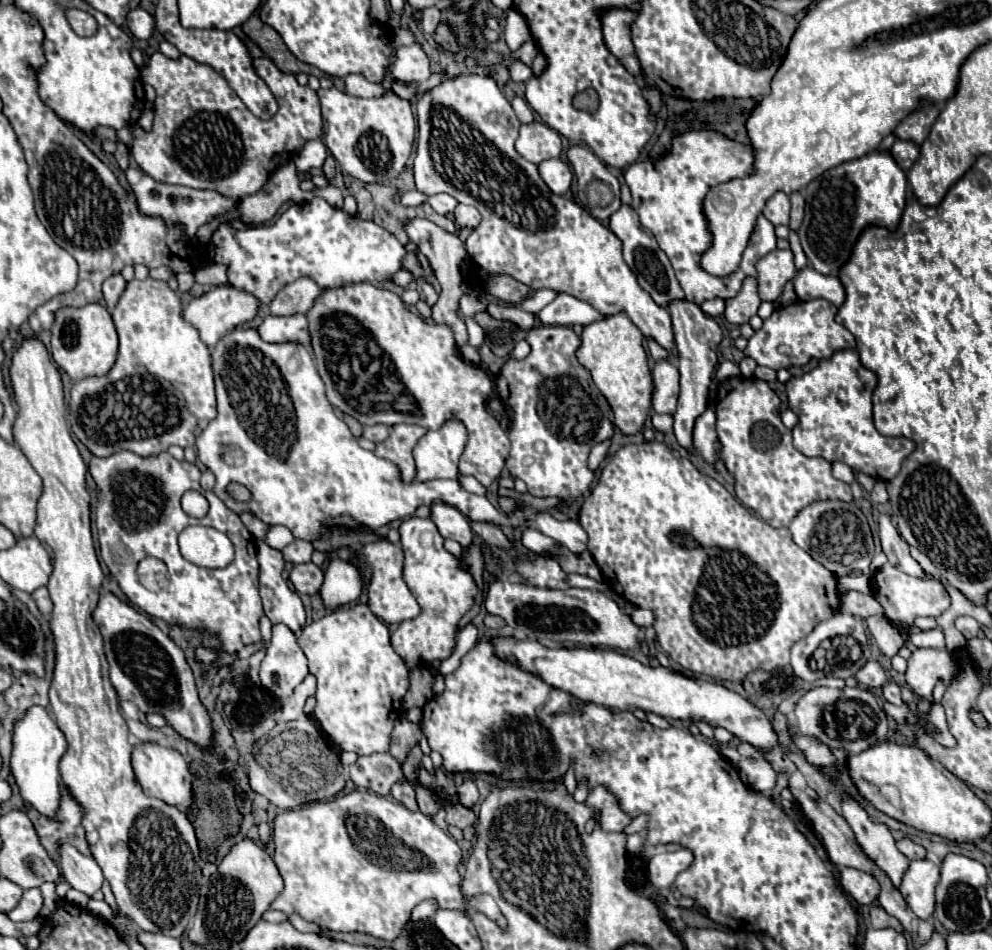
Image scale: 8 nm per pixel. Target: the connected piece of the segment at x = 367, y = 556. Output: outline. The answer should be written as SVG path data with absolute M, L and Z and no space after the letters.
M377 541L377 543L365 545L359 551L359 557L365 563L369 563L369 567L373 569L373 579L367 591L369 591L369 607L379 619L383 619L385 623L401 623L401 621L407 621L419 615L421 607L411 595L411 589L407 587L403 579L403 549L401 547L389 541Z

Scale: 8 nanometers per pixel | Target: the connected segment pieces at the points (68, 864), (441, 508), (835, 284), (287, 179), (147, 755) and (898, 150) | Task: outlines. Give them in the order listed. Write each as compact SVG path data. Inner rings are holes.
M61 843L57 865L61 869L63 879L77 891L87 893L89 897L101 889L103 873L97 861L91 855L83 855L75 845Z
M433 503L431 505L431 521L437 525L439 533L445 539L453 539L461 545L469 545L473 541L469 521L451 505L447 503Z
M803 267L795 275L793 285L795 285L795 293L799 299L823 297L823 299L831 301L835 307L839 307L845 301L845 291L843 291L839 277L823 275L819 271L815 271L813 267Z
M285 161L271 173L269 181L259 193L249 195L239 203L239 211L245 223L263 223L269 221L285 201L291 199L295 203L301 203L305 199L311 201L313 197L323 197L327 203L343 207L343 193L339 193L339 189L335 189L333 185L315 191L301 191L297 184L295 164Z
M139 743L133 747L131 763L135 777L147 795L163 799L165 803L177 805L181 809L187 809L191 805L191 773L189 765L185 763L177 749L159 743Z
M897 139L895 145L891 147L891 153L893 153L895 161L899 163L899 167L903 171L909 171L915 165L915 159L919 159L919 145L911 143L911 141Z

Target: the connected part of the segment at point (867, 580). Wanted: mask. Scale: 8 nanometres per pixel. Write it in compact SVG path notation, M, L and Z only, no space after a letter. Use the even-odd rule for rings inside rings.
M847 575L843 579L839 579L839 591L847 593L847 591L859 591L865 595L871 595L871 577L869 575Z

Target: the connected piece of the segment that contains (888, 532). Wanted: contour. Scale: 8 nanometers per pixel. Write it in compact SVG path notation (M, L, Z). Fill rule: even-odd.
M879 515L879 537L881 537L883 553L887 555L887 559L893 567L899 567L899 571L903 571L907 575L915 575L915 577L923 579L925 571L911 557L909 543L899 535L899 531L893 527L893 523L887 515Z

